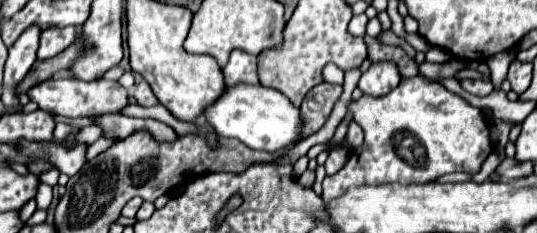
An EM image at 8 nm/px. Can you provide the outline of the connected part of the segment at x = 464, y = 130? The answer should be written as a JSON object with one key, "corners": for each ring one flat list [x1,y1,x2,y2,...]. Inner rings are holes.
{"corners":[[421,75,403,79,385,97,363,95,359,101,349,103,349,111,353,111,355,123,363,127,365,143,351,151,357,163,347,163,339,173,325,177,325,201,341,197,353,185,423,183,455,171,479,173,493,149,481,109]]}

